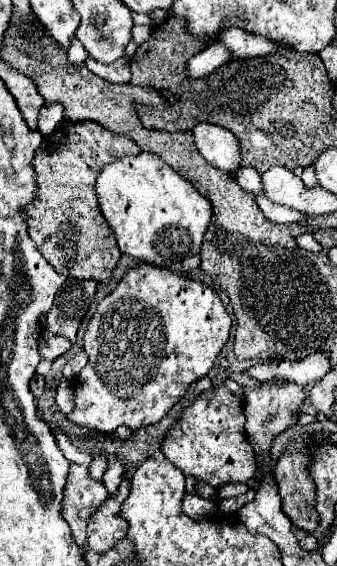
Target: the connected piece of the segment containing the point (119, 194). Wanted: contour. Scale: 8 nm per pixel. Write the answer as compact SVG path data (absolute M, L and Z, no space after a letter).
M140 152L138 156L124 156L116 162L106 164L98 174L96 194L100 212L106 218L122 254L128 254L138 262L160 268L172 268L180 264L184 258L198 254L202 236L210 224L212 206L198 190L192 188L190 182L186 182L174 168L164 164L158 154Z

